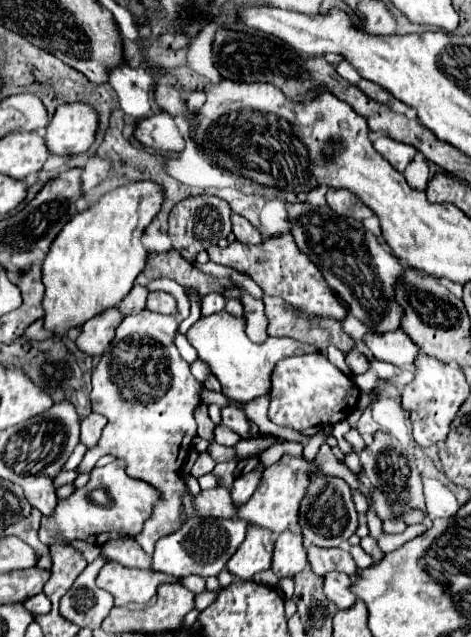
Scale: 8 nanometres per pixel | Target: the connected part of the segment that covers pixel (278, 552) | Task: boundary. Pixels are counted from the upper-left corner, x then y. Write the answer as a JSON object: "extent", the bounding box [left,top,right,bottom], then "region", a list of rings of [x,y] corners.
{"extent":[272,531,308,577],"region":[[[284,531],[274,541],[274,555],[272,555],[272,571],[278,577],[294,577],[304,571],[308,565],[306,549],[302,543],[302,535],[292,531]]]}

